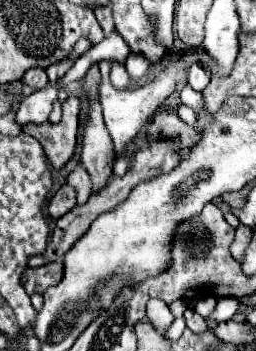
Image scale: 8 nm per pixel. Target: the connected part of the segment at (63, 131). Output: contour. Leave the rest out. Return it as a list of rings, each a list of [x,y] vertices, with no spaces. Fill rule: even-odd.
[[[69,95],[65,101],[63,101],[63,119],[53,125],[53,123],[27,123],[23,125],[23,133],[35,137],[43,149],[45,149],[45,155],[49,159],[49,165],[53,169],[61,169],[67,165],[67,161],[73,157],[75,153],[75,145],[77,145],[77,129],[79,129],[79,111],[81,111],[81,99],[77,95]]]

